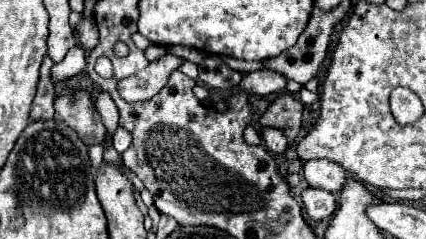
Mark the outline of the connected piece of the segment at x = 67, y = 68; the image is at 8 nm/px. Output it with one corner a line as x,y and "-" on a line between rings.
74,46
74,48
70,48
70,52
66,54
66,58
62,62
52,66
52,80
56,84
64,82
66,78
82,72
84,66
86,66
86,50
80,46

